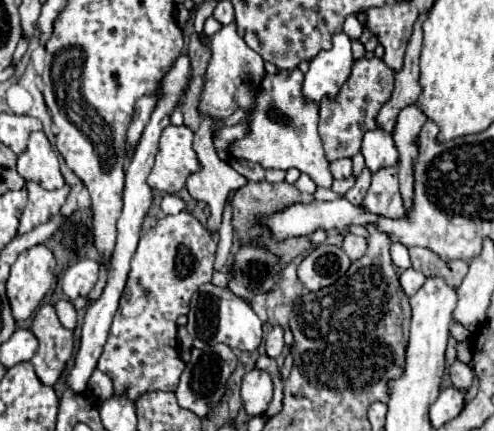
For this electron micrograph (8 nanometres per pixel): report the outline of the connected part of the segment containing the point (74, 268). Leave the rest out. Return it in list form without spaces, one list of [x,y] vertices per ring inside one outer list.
[[[81,259],[73,263],[63,275],[63,293],[73,301],[77,297],[87,297],[97,283],[99,263],[93,259]]]

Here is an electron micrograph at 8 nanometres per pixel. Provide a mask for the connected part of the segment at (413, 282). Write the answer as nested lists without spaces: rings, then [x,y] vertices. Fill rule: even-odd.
[[[407,269],[407,271],[403,271],[403,273],[401,273],[399,281],[401,281],[401,287],[403,287],[405,295],[407,295],[407,297],[411,297],[413,293],[417,293],[417,291],[419,291],[419,287],[427,281],[427,277],[425,277],[423,273],[415,271],[415,269]]]

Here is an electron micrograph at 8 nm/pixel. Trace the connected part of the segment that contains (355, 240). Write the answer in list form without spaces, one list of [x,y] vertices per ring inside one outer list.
[[[347,233],[347,235],[345,235],[345,241],[343,241],[343,251],[347,253],[347,257],[349,257],[351,261],[361,259],[361,257],[365,255],[365,251],[367,251],[367,241],[365,241],[365,237],[357,237],[357,235],[353,235],[353,233]]]

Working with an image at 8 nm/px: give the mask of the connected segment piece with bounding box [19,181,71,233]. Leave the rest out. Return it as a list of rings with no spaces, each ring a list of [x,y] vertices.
[[[27,181],[27,191],[29,191],[29,203],[21,215],[21,225],[19,225],[19,233],[27,233],[31,231],[35,225],[45,223],[49,217],[57,215],[61,205],[65,203],[67,195],[69,195],[69,185],[65,183],[61,189],[53,189],[47,191],[43,189],[39,183],[35,181]]]

